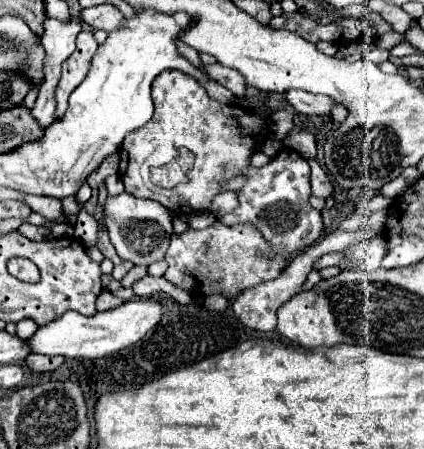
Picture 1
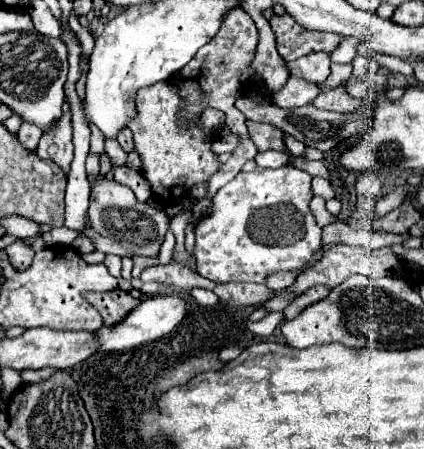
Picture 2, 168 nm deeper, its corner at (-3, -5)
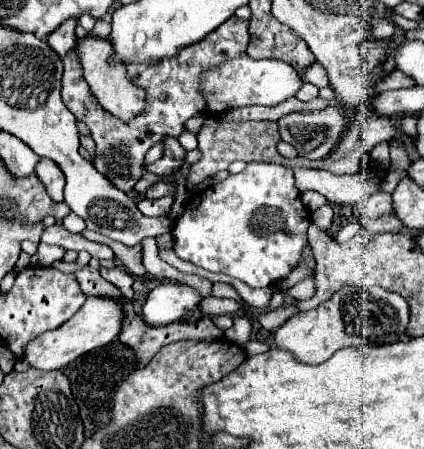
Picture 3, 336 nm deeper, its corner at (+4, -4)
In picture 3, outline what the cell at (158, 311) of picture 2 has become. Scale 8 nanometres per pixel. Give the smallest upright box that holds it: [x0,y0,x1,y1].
[143,285,201,327]

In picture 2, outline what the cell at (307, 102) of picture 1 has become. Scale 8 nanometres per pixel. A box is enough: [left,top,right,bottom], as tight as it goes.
[270,78,320,108]

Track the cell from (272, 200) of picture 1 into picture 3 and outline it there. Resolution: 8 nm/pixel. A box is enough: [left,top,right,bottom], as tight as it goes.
[173,163,309,287]

